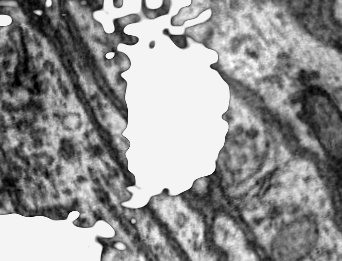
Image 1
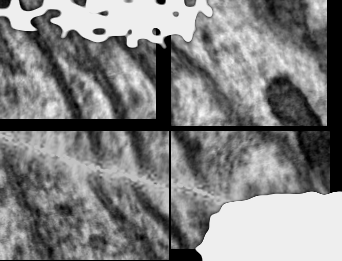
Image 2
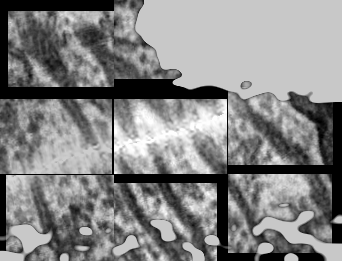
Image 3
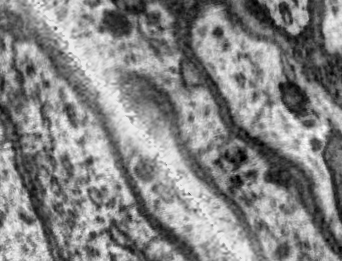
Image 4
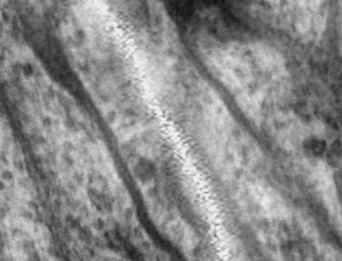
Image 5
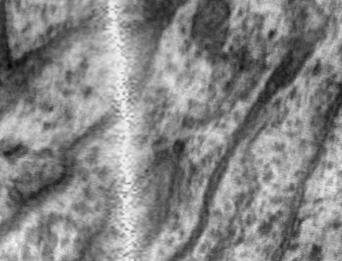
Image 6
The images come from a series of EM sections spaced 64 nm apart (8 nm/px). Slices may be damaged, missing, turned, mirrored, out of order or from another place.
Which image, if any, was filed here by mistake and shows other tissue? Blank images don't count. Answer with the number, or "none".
none

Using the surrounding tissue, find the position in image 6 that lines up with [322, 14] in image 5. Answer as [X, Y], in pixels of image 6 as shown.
[17, 11]

